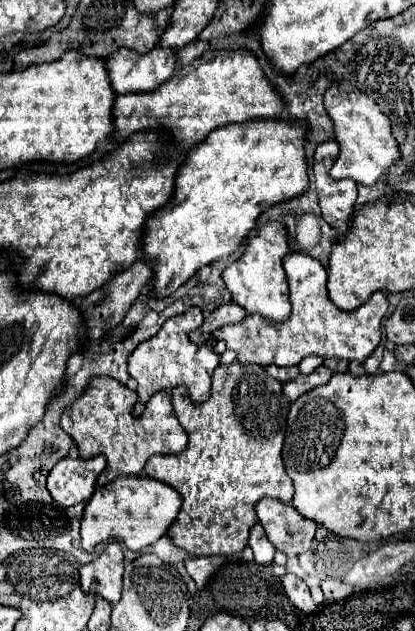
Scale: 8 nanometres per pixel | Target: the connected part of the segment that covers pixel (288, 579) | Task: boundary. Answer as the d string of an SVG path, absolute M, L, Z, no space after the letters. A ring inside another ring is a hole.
M284 574L280 580L282 580L282 586L284 586L288 598L294 602L294 606L296 606L298 610L302 610L302 612L306 612L306 614L316 612L316 604L314 604L314 600L312 600L312 596L310 596L310 590L308 590L308 586L306 586L298 576L294 576L294 574Z

